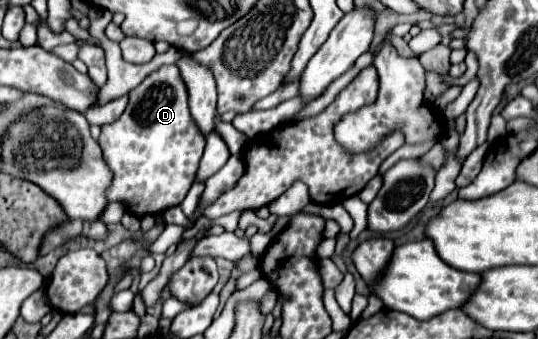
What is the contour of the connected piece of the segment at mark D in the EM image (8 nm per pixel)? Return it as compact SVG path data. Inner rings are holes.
M161 65L129 93L131 99L123 115L101 127L99 145L113 173L107 201L119 201L137 219L181 205L195 181L205 137L189 113L185 91L179 69Z

